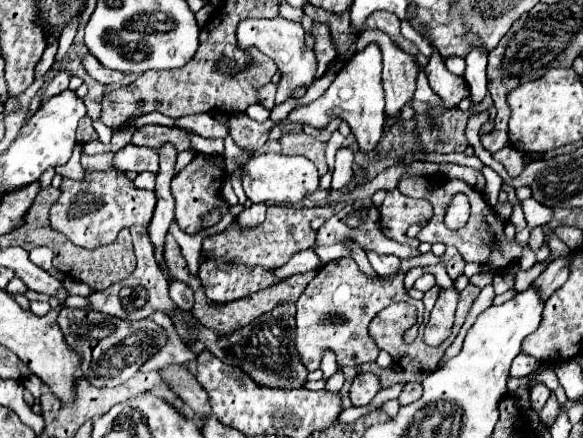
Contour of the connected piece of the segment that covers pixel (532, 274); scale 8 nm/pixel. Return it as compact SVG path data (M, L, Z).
M550 255L546 262L539 264L538 262L529 270L521 270L519 264L515 264L510 268L510 272L514 276L514 288L516 292L521 292L527 289L532 281L534 281L540 273L542 273L547 265L553 261L553 256Z

